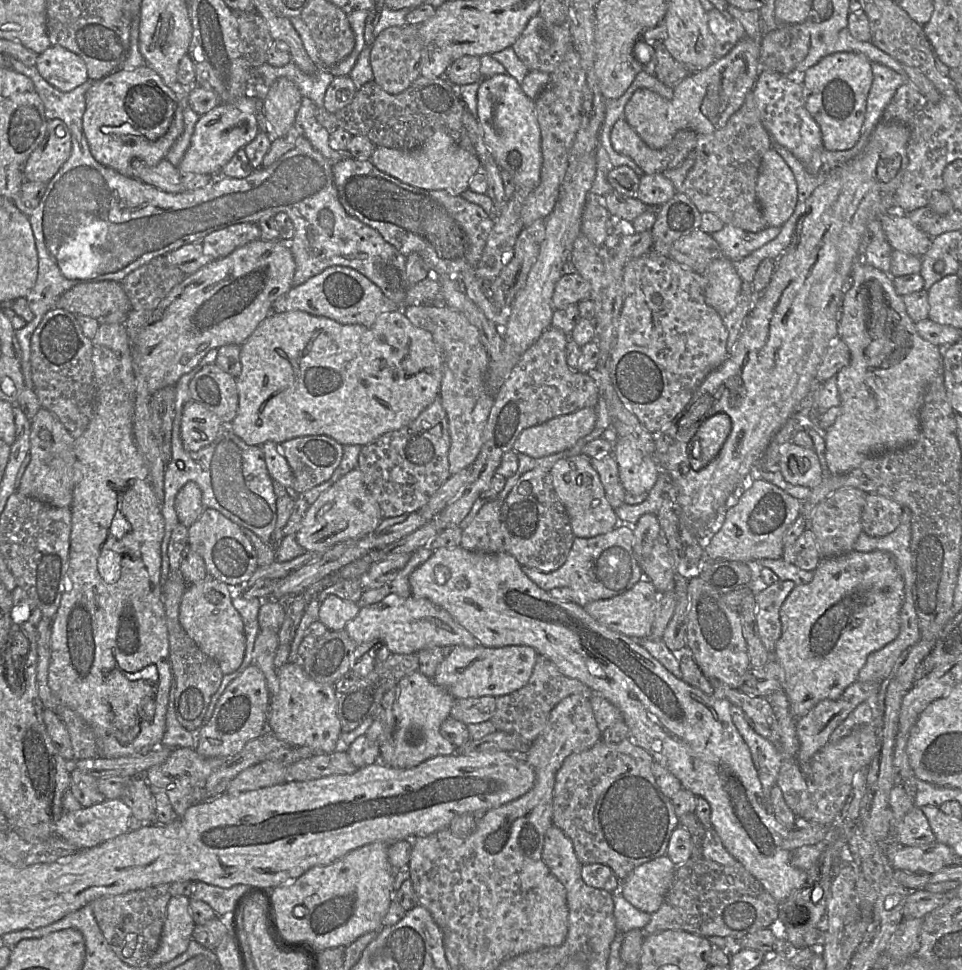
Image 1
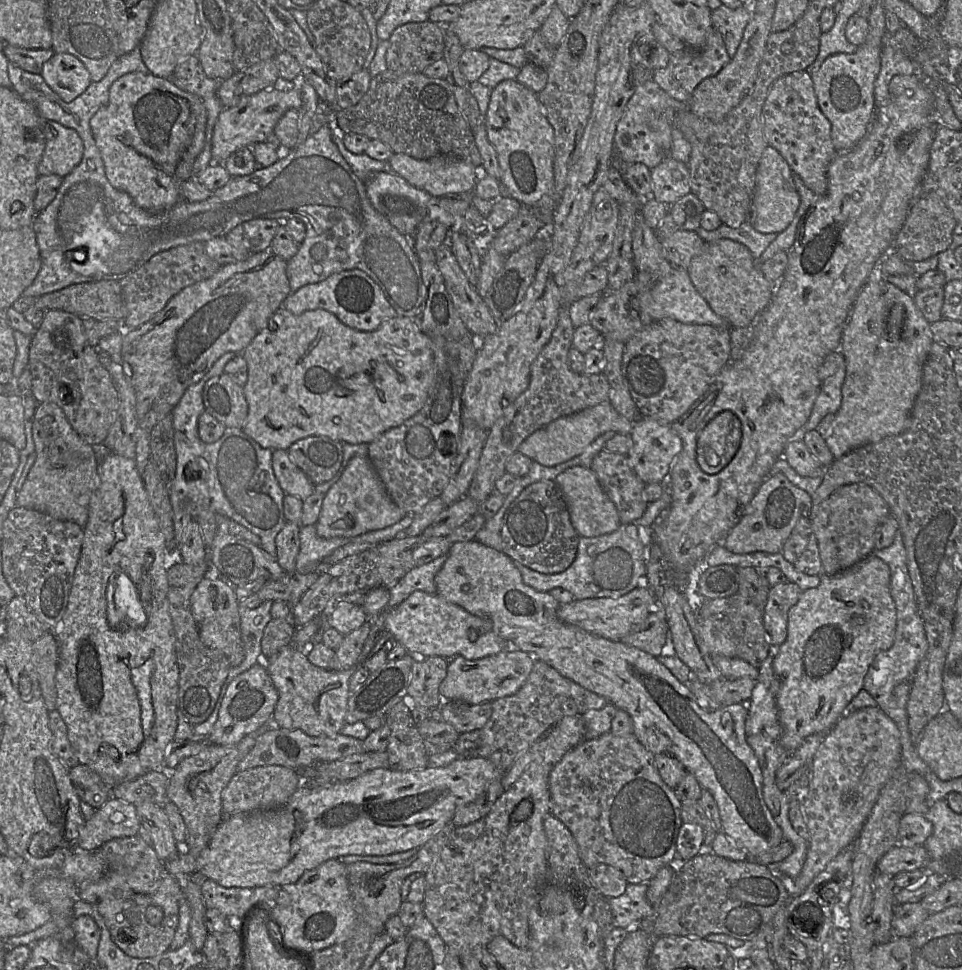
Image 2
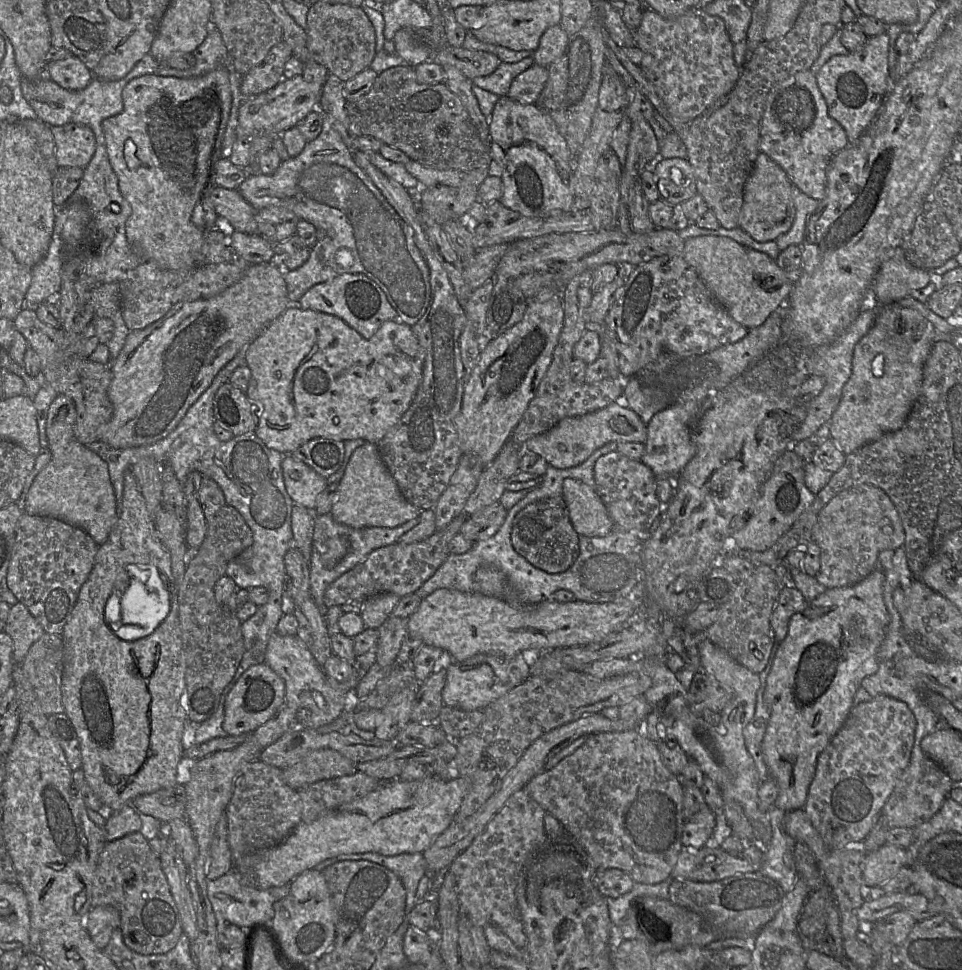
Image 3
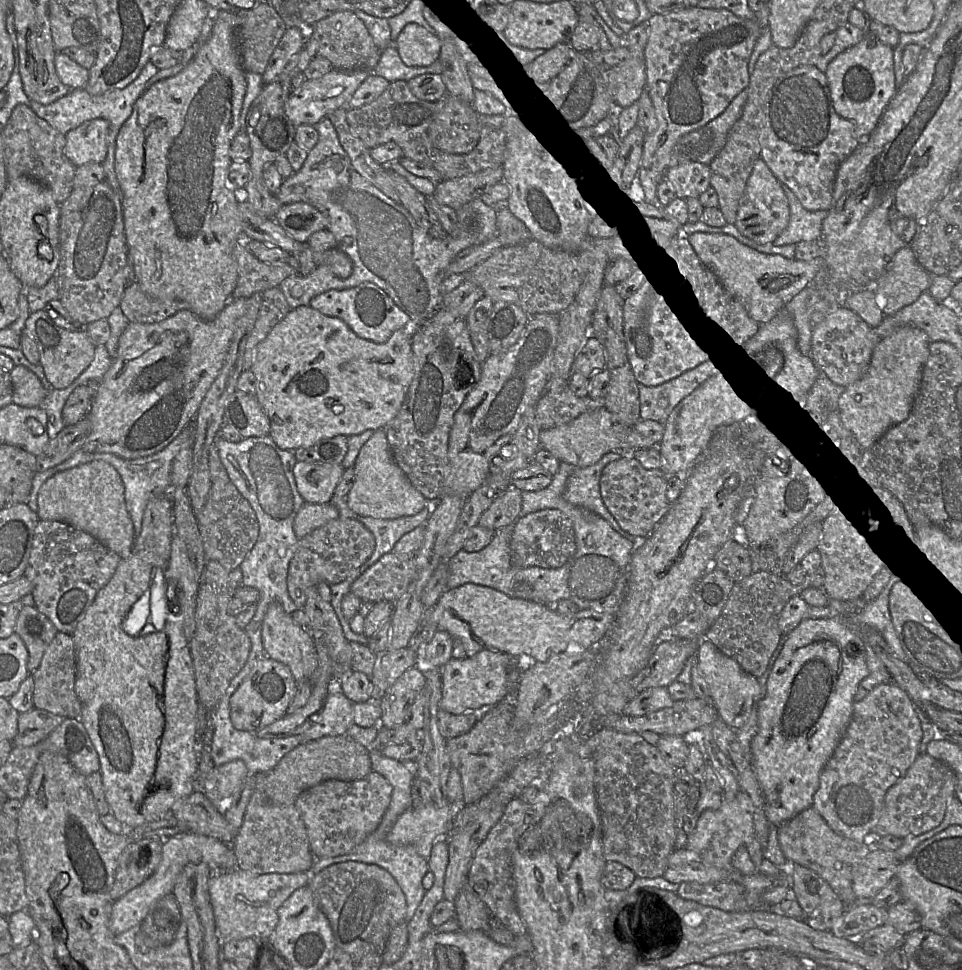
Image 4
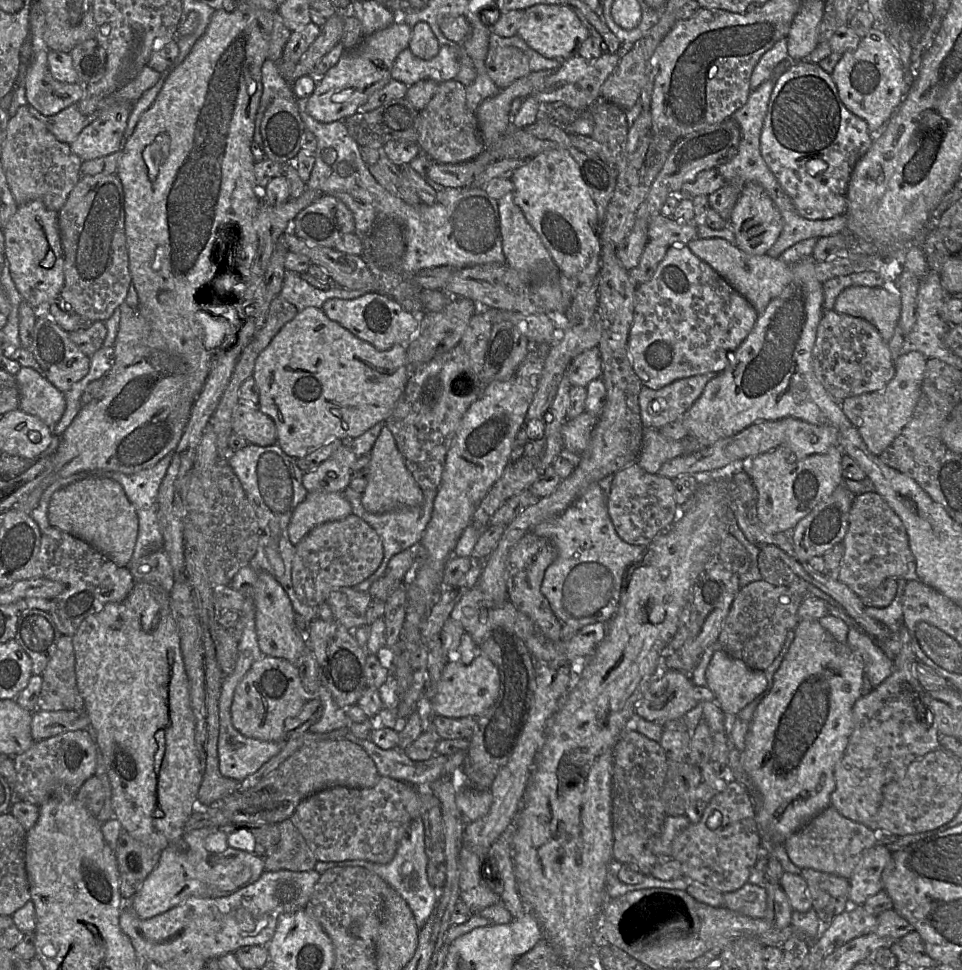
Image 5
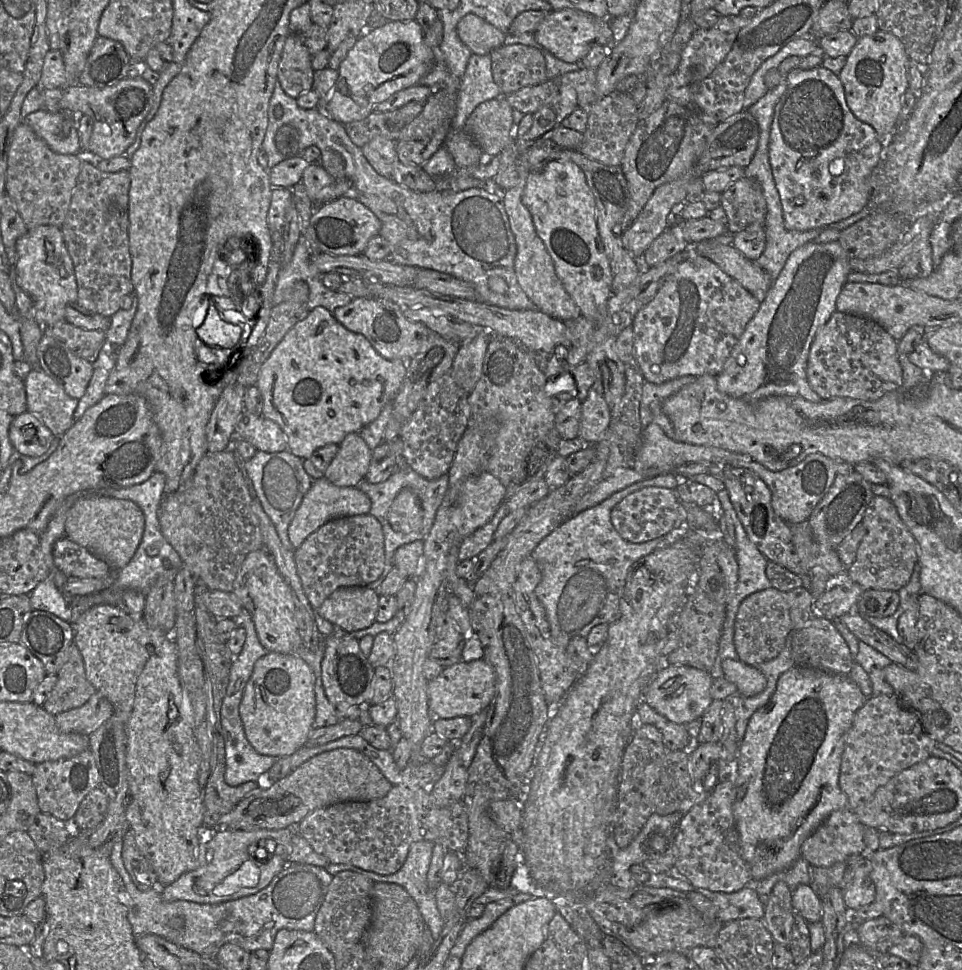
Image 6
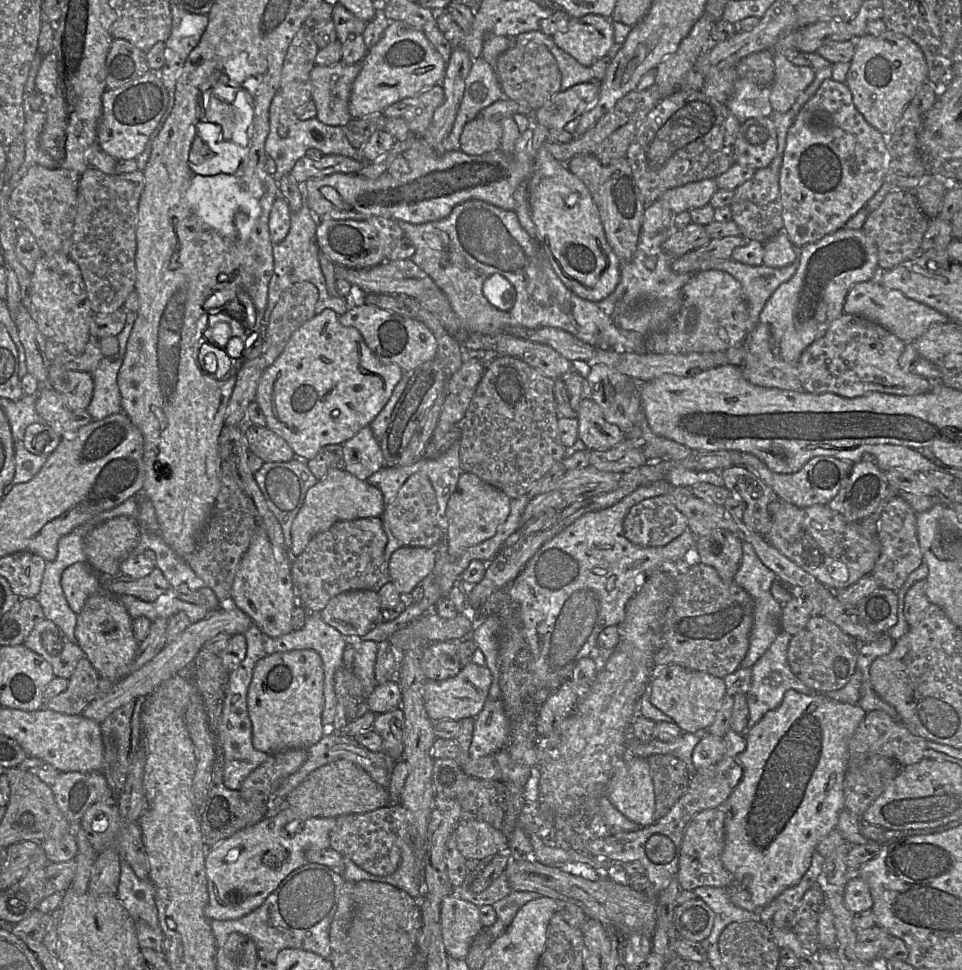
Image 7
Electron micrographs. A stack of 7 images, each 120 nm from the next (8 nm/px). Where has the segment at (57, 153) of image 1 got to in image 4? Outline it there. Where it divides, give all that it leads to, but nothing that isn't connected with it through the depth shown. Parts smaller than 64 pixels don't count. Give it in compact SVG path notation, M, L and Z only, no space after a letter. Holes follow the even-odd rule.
M92 119L65 135L64 153L75 167L87 163L102 163L107 155L106 138L109 122Z

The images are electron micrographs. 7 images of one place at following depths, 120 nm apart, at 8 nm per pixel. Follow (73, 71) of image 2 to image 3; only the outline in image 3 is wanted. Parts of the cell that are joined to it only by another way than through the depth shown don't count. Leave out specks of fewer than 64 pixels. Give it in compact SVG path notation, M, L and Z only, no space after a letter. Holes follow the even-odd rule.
M75 55L48 63L47 75L53 82L69 91L86 88L94 78L93 73Z

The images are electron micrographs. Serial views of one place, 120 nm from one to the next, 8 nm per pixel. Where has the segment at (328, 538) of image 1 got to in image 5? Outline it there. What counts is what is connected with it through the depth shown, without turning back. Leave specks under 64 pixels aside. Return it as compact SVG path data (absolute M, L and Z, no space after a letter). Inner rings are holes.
M386 426L380 432L371 452L367 486L362 492L361 503L372 514L382 514L400 508L418 506L423 501L423 491L405 465L392 432Z

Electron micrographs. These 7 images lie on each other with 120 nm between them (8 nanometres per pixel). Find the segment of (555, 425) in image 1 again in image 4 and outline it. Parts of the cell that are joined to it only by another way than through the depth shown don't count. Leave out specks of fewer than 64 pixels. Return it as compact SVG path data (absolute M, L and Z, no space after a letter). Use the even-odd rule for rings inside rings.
M603 407L585 412L566 424L542 430L539 439L541 448L549 451L560 462L583 468L593 465L610 451L631 452L638 448L656 446L662 440L663 434L664 423L640 419L634 426L628 427L618 423Z

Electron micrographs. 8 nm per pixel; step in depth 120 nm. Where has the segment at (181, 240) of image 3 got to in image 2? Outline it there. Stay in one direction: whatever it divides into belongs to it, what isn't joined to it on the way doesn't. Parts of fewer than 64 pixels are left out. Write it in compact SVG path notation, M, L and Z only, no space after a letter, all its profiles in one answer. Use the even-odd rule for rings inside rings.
M131 72L123 75L111 85L108 103L90 119L90 128L98 147L110 184L126 192L141 209L161 212L183 200L179 181L175 177L176 167L191 143L194 119L205 110L202 101L194 94L185 92L169 80L151 73Z

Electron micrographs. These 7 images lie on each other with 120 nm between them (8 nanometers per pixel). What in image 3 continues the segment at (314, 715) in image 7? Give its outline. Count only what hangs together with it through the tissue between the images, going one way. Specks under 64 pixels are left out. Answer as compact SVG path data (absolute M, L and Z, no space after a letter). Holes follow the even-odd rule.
M267 663L251 666L237 680L226 697L223 729L228 736L250 734L267 722L285 703L285 682Z

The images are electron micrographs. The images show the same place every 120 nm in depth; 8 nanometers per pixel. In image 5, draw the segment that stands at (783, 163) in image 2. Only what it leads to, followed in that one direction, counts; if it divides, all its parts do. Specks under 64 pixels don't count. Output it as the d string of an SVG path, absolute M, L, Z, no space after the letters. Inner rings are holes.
M748 182L740 191L728 226L732 229L740 250L750 255L764 255L778 239L783 228L783 220L767 192L757 183Z

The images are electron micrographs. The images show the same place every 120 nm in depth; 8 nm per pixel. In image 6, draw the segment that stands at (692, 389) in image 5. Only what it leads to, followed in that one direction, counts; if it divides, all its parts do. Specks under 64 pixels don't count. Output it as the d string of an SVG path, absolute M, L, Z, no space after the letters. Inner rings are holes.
M683 376L660 384L644 381L639 408L643 429L650 423L655 423L661 427L669 438L677 440L673 425L663 412L662 405L668 397L695 379L695 376Z

